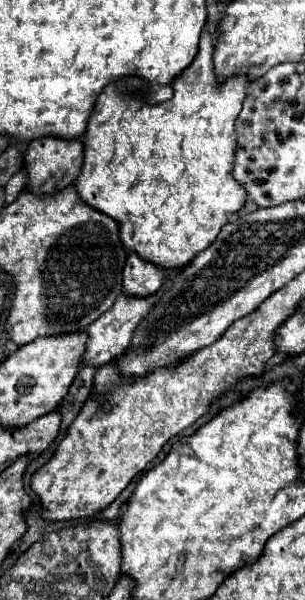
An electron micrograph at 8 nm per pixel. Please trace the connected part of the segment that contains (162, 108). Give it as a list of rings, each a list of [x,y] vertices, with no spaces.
[[[203,33],[201,35],[201,43],[199,43],[199,53],[195,57],[195,61],[175,79],[173,83],[173,99],[165,101],[165,103],[155,103],[155,105],[149,105],[143,101],[141,97],[141,89],[145,89],[145,81],[133,77],[133,79],[125,79],[125,81],[119,81],[119,85],[109,85],[101,91],[101,95],[97,97],[97,103],[95,103],[95,109],[87,121],[87,131],[83,135],[83,165],[81,165],[81,173],[79,177],[73,181],[81,201],[85,201],[89,207],[101,211],[101,213],[107,213],[111,219],[117,221],[119,225],[119,237],[123,241],[123,247],[127,251],[133,251],[137,253],[141,259],[161,267],[161,269],[179,269],[179,267],[185,267],[197,253],[201,253],[203,249],[207,249],[219,235],[221,227],[229,221],[229,213],[237,213],[243,203],[245,203],[245,197],[247,193],[243,193],[243,189],[239,189],[239,185],[235,185],[235,179],[231,177],[231,157],[235,157],[235,117],[239,115],[239,109],[241,109],[241,103],[243,103],[243,97],[247,95],[247,85],[249,81],[245,77],[233,77],[233,79],[227,79],[223,85],[217,85],[217,79],[215,79],[215,73],[213,73],[213,49],[215,49],[215,41],[217,41],[217,35],[215,33]]]

